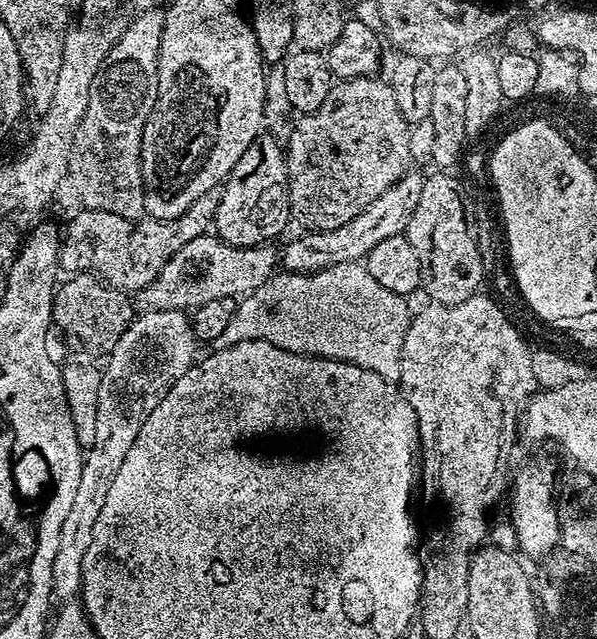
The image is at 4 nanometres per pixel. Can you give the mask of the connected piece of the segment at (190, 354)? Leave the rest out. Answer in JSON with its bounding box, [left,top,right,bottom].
[52,310,199,602]

